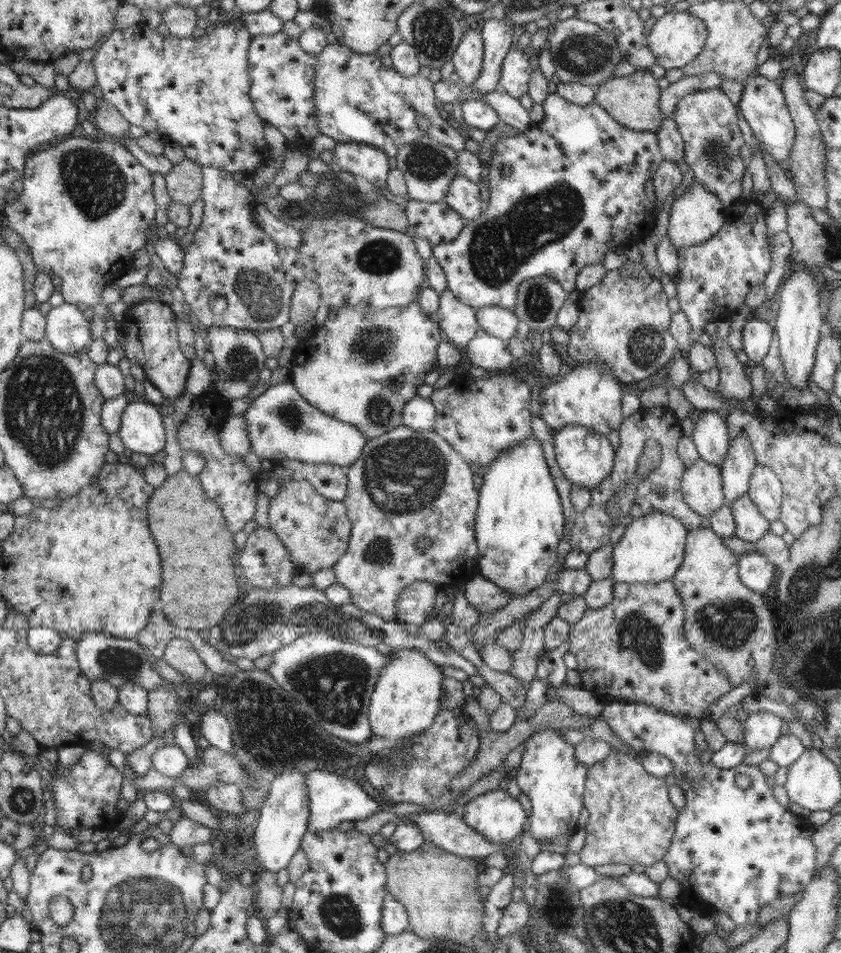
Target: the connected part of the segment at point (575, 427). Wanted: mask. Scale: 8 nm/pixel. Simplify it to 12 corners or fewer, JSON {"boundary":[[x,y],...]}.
{"boundary":[[579,424],[553,438],[571,484],[591,490],[612,472],[615,451]]}

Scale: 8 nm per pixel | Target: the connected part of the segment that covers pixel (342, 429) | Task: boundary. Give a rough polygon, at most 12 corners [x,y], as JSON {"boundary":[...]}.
{"boundary":[[290,380],[243,417],[261,459],[345,468],[368,442]]}

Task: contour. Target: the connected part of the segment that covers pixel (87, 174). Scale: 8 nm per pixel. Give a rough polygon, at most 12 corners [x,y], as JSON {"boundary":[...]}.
{"boundary":[[119,139],[31,153],[3,213],[65,303],[104,304],[156,214]]}

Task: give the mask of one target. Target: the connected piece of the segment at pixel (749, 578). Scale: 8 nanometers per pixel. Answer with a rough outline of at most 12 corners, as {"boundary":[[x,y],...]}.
{"boundary":[[759,550],[739,557],[740,580],[762,594],[775,566]]}

